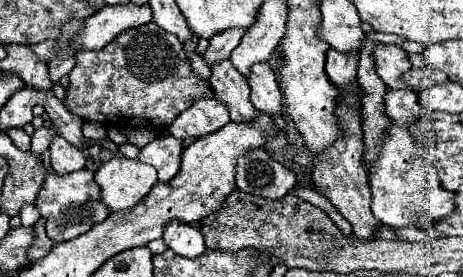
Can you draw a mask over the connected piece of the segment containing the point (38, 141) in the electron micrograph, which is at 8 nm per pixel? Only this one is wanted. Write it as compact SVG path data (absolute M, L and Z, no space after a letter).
M39 127L35 133L33 133L33 145L31 145L31 151L35 153L35 157L43 163L43 153L49 149L49 143L51 139L55 137L57 133L53 129L47 129L47 127Z

